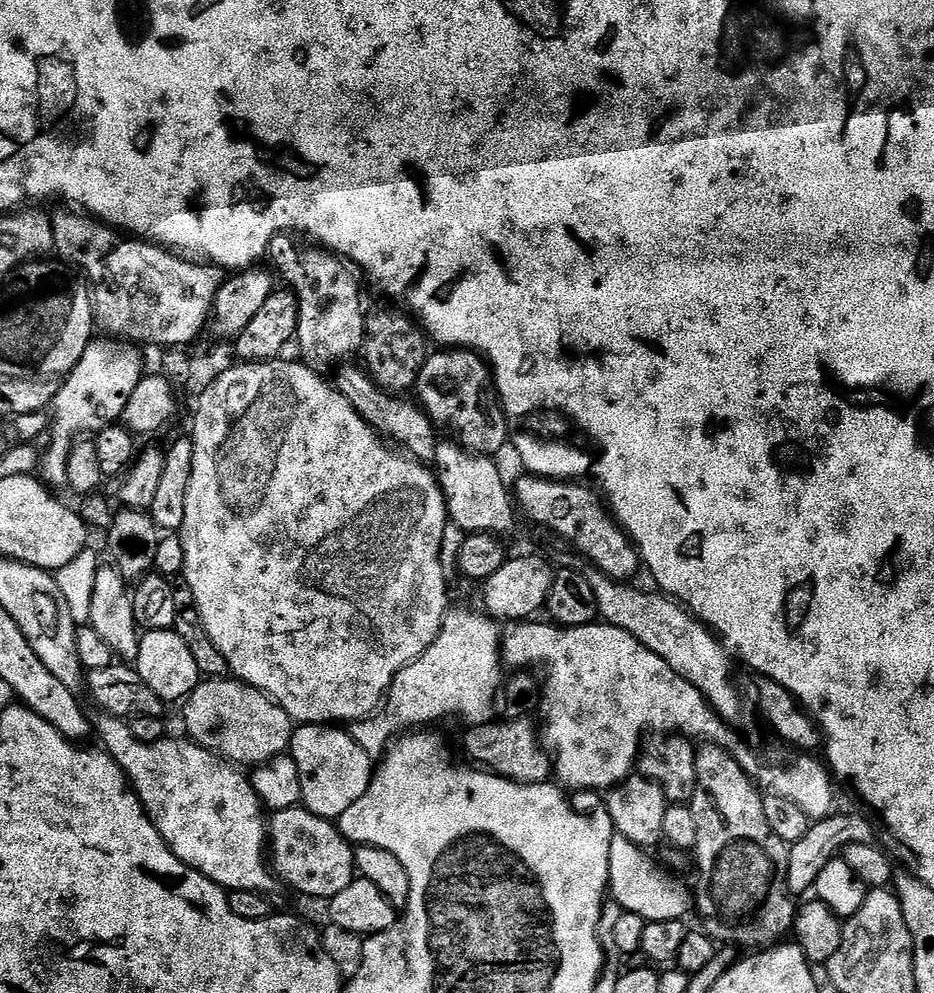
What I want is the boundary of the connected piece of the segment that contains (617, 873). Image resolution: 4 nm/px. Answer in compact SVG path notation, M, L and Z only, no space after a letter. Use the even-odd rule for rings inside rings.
M614 834L610 844L610 866L608 867L608 889L611 899L625 911L638 914L644 921L684 920L694 906L694 894L678 878L674 877L662 864L661 866L645 849Z

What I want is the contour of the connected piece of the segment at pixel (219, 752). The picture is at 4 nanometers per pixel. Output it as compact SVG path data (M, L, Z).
M205 679L188 695L183 708L187 739L233 765L259 766L289 751L294 721L265 692L259 692L241 680Z

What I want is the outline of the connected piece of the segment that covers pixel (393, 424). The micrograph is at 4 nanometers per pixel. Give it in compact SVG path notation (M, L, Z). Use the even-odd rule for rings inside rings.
M352 366L341 367L335 373L336 380L334 379L336 391L343 394L346 402L350 402L350 406L354 406L361 418L385 441L399 446L407 455L421 462L435 461L438 429L427 411L411 399L408 401L408 398L397 398L391 392L381 392L380 387L373 382L363 367L348 367Z

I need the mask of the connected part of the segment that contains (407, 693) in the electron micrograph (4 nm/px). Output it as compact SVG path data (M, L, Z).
M455 608L444 613L444 625L440 627L440 632L431 646L417 660L407 664L394 678L379 711L351 725L350 733L354 742L362 746L362 750L366 750L370 758L383 757L397 738L425 726L436 726L432 724L438 723L439 720L448 720L451 716L465 720L465 725L468 726L486 724L493 719L492 707L502 687L502 631L500 632L499 628L501 625L483 611L471 612L468 608Z

